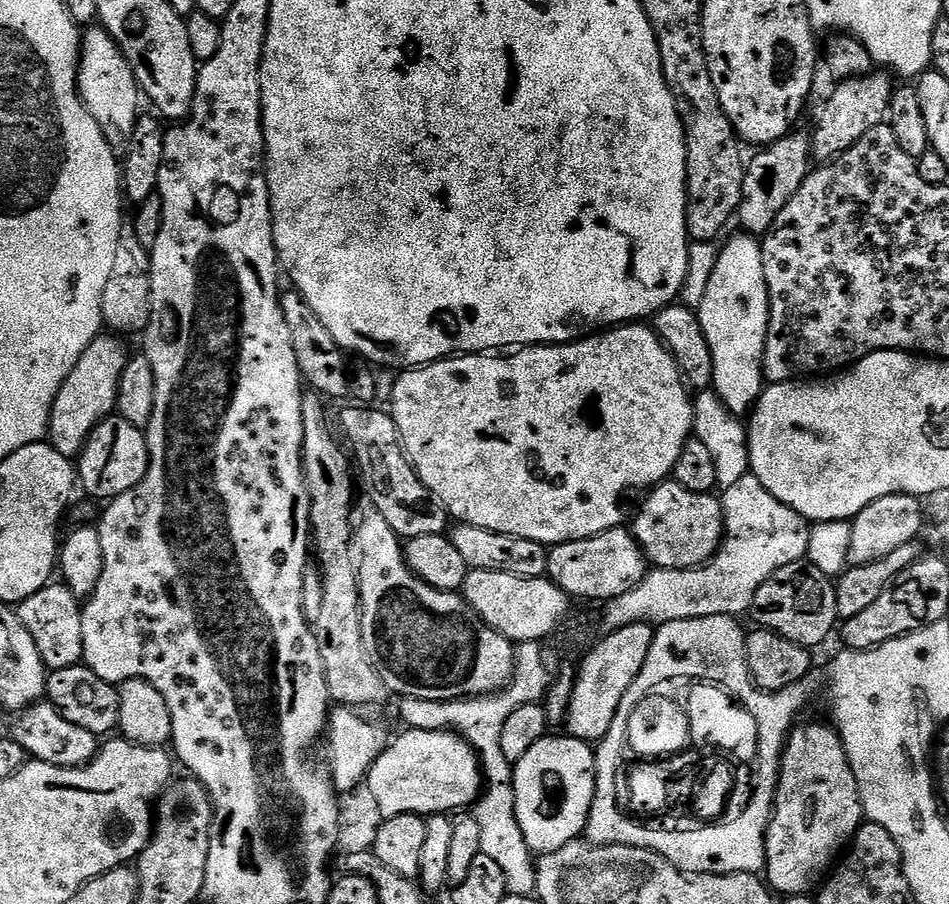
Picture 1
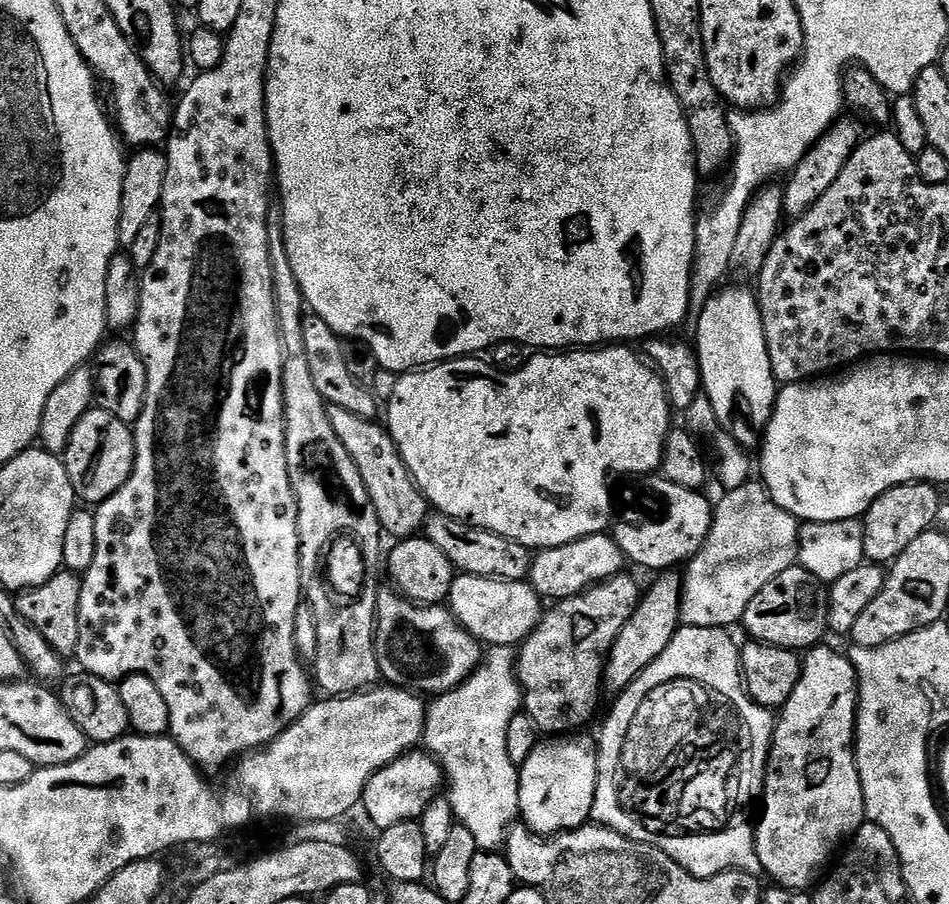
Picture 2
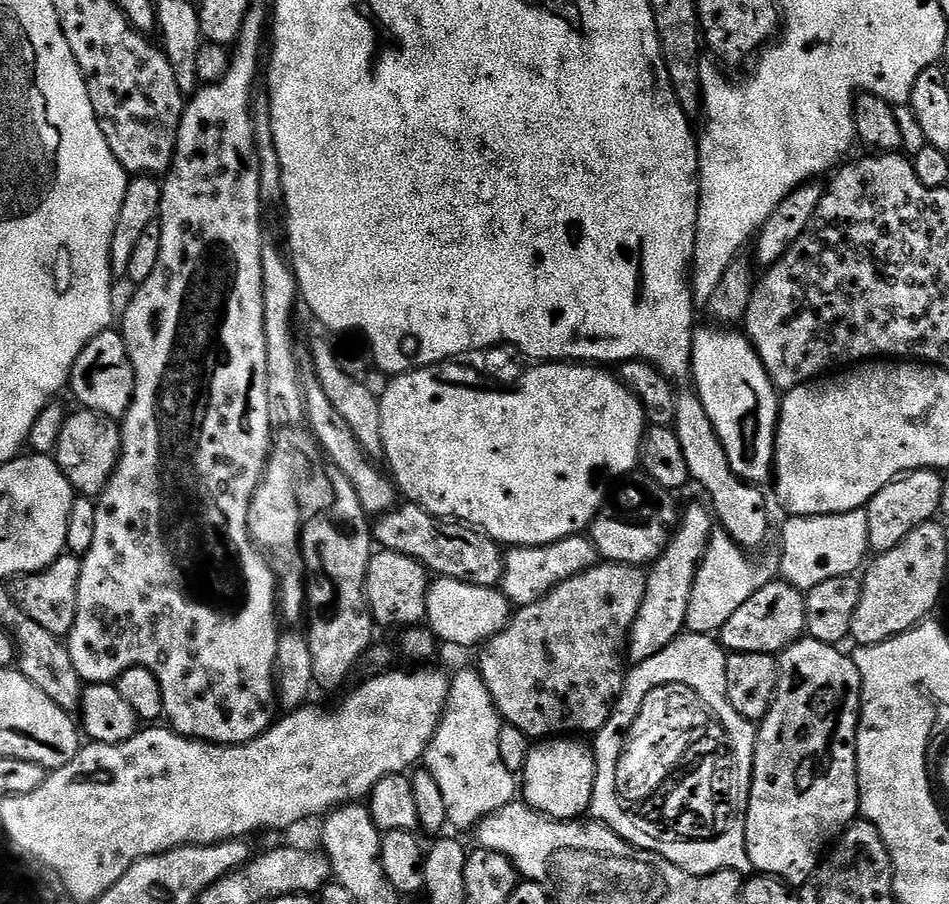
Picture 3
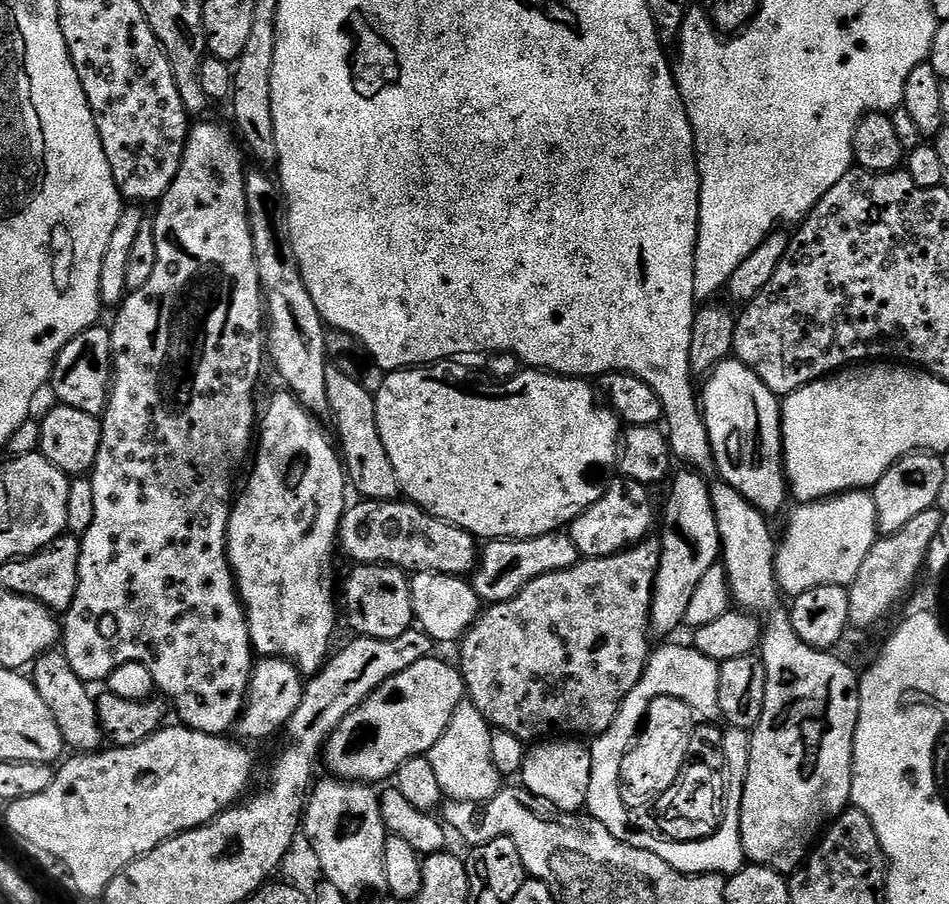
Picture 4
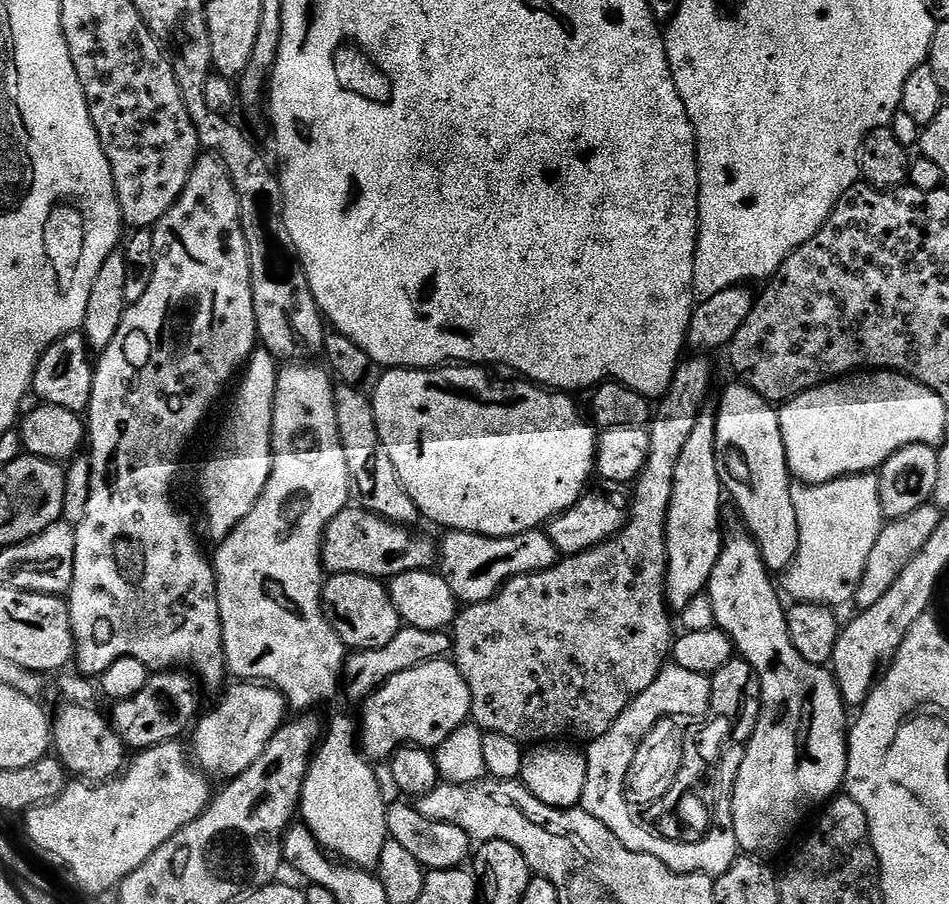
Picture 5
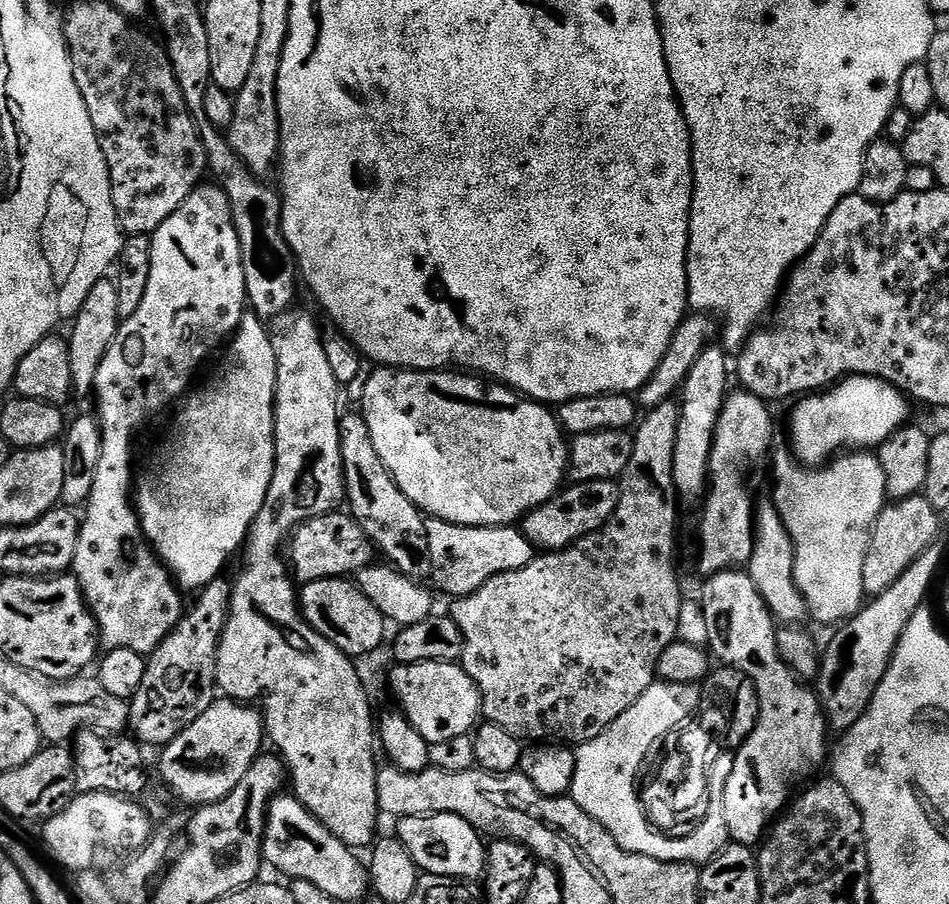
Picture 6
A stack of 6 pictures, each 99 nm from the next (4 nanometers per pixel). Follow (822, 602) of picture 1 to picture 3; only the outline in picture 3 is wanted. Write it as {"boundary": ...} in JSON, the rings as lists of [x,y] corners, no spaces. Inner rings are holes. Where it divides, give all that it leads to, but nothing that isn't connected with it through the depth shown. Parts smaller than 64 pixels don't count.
{"boundary":[[[773,578],[756,591],[754,598],[742,602],[742,606],[730,614],[730,622],[718,633],[720,643],[729,653],[779,654],[805,635],[805,593],[792,584],[795,583],[784,578]]]}

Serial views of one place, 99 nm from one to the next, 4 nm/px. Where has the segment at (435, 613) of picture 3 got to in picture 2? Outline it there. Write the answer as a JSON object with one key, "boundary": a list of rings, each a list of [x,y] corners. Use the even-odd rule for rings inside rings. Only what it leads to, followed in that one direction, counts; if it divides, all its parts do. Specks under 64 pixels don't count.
{"boundary":[[[457,575],[446,601],[452,617],[484,646],[516,646],[533,630],[542,615],[541,597],[524,580],[491,580]]]}

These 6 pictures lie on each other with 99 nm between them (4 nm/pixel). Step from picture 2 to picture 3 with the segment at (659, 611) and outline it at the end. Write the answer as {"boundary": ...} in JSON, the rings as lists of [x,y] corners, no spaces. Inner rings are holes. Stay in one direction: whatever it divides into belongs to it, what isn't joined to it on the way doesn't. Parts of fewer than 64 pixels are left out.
{"boundary":[[[692,504],[683,509],[663,554],[651,565],[646,594],[642,598],[642,606],[638,606],[638,614],[628,635],[626,656],[633,665],[646,662],[646,658],[654,658],[658,650],[666,650],[666,646],[670,646],[670,642],[685,631],[694,578],[714,531],[713,513],[705,505],[704,508],[700,504]]]}

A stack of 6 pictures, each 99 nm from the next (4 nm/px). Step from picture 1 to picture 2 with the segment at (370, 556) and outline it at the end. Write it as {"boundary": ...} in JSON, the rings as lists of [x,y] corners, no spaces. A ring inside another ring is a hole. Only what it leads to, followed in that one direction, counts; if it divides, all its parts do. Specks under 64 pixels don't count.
{"boundary":[[[380,590],[376,594],[376,657],[378,670],[385,685],[404,688],[408,692],[423,694],[425,697],[443,697],[480,667],[482,645],[457,623],[447,607],[413,604],[395,590]]]}

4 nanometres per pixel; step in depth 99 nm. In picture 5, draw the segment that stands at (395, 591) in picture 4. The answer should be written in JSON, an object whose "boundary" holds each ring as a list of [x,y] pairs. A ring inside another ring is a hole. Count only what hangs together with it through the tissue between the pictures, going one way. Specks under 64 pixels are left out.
{"boundary":[[[338,574],[329,575],[324,581],[324,593],[320,601],[324,604],[324,617],[330,622],[334,634],[344,643],[348,650],[378,650],[386,646],[386,642],[394,639],[402,627],[402,621],[398,610],[394,608],[394,602],[388,593],[388,586],[385,581],[375,580],[373,576],[362,574]]]}

